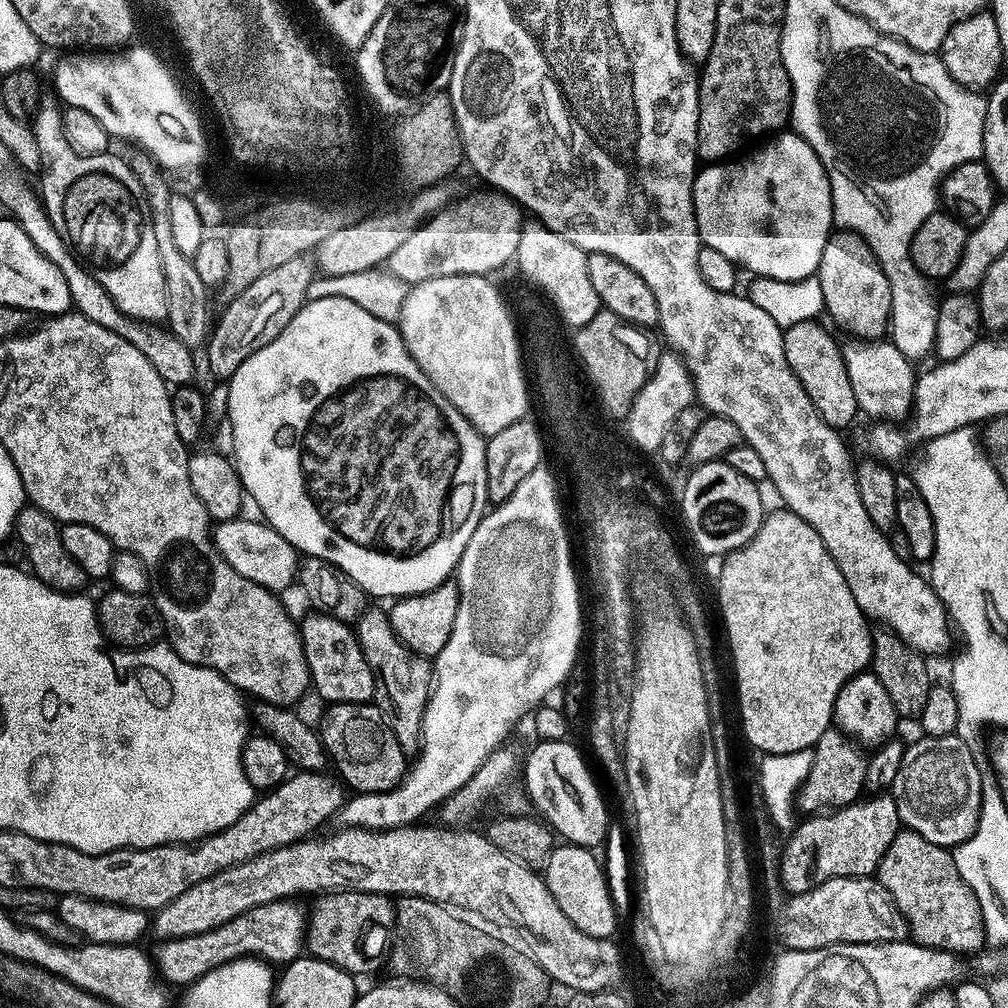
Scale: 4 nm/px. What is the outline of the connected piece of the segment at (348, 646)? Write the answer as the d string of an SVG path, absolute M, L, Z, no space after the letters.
M313 611L313 616L308 616L303 621L299 621L300 641L304 647L304 657L308 663L308 675L311 687L316 688L318 695L328 704L366 704L373 699L372 695L377 695L378 681L372 667L366 662L362 652L362 646L358 642L355 631L345 621L336 620L332 616L327 616L325 612Z

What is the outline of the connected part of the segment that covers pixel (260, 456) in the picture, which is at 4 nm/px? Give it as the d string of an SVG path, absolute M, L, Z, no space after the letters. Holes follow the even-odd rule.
M333 294L333 296L320 296L317 300L309 299L304 307L298 312L293 320L284 330L282 330L276 340L270 341L264 348L258 350L246 359L242 366L238 367L237 372L227 381L228 386L228 420L232 423L232 448L236 451L234 455L234 463L236 465L236 473L240 476L240 483L243 484L245 493L264 511L263 519L278 534L282 534L282 538L286 538L286 542L290 542L296 548L297 553L303 554L305 557L319 560L323 563L332 565L333 568L339 568L348 577L355 582L369 597L372 596L392 596L391 598L403 598L405 596L417 596L423 592L430 592L440 584L445 583L455 573L460 557L457 550L466 546L466 542L470 542L470 534L474 534L474 530L480 525L481 518L486 514L486 507L489 503L488 499L488 474L486 472L486 440L481 436L480 432L474 425L467 420L462 413L451 404L447 398L438 390L438 386L434 386L434 382L430 382L430 378L418 366L418 362L414 362L414 358L408 353L408 348L404 344L404 339L400 337L400 329L395 323L380 321L373 314L367 313L362 306L358 306L355 302L347 300L346 297ZM452 488L452 544L454 548L444 548L440 552L440 548L436 543L440 540L440 531L444 528L444 499L448 496L448 491Z

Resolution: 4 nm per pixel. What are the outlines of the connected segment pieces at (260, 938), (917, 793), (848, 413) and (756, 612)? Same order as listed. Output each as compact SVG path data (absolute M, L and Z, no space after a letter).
M292 898L275 900L262 906L254 906L222 926L214 930L206 930L206 934L194 934L186 938L174 938L157 943L154 951L154 963L157 972L169 985L193 984L198 978L210 974L215 968L229 964L235 960L259 958L269 965L287 966L299 960L306 948L306 929L309 917L306 908Z
M958 734L919 739L905 747L890 794L907 831L922 834L926 842L952 850L969 840L978 826L985 783L980 780L980 768L969 741Z
M815 319L798 322L797 325L783 329L783 333L786 362L802 382L810 402L814 402L814 406L831 428L844 430L858 416L858 409L854 389L850 386L850 374L846 374L841 343L837 343Z
M787 510L769 511L764 517L758 534L744 548L729 552L723 557L720 568L720 612L724 615L724 628L728 631L728 648L732 651L732 664L736 667L736 692L740 695L740 724L744 727L744 736L760 751L760 754L786 755L798 750L815 748L816 743L833 727L832 711L834 702L842 690L842 686L852 676L865 671L872 662L872 634L869 617L858 606L854 594L850 594L850 586L846 586L846 578L842 578L842 570L834 562L832 555L826 550L820 535L798 514Z

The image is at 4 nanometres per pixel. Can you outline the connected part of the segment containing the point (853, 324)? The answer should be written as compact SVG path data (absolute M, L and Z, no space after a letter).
M833 231L822 250L820 265L815 278L821 283L824 312L832 315L832 320L840 328L845 328L852 338L861 340L878 340L889 331L892 319L892 295L890 282L874 254L874 250L856 232Z

